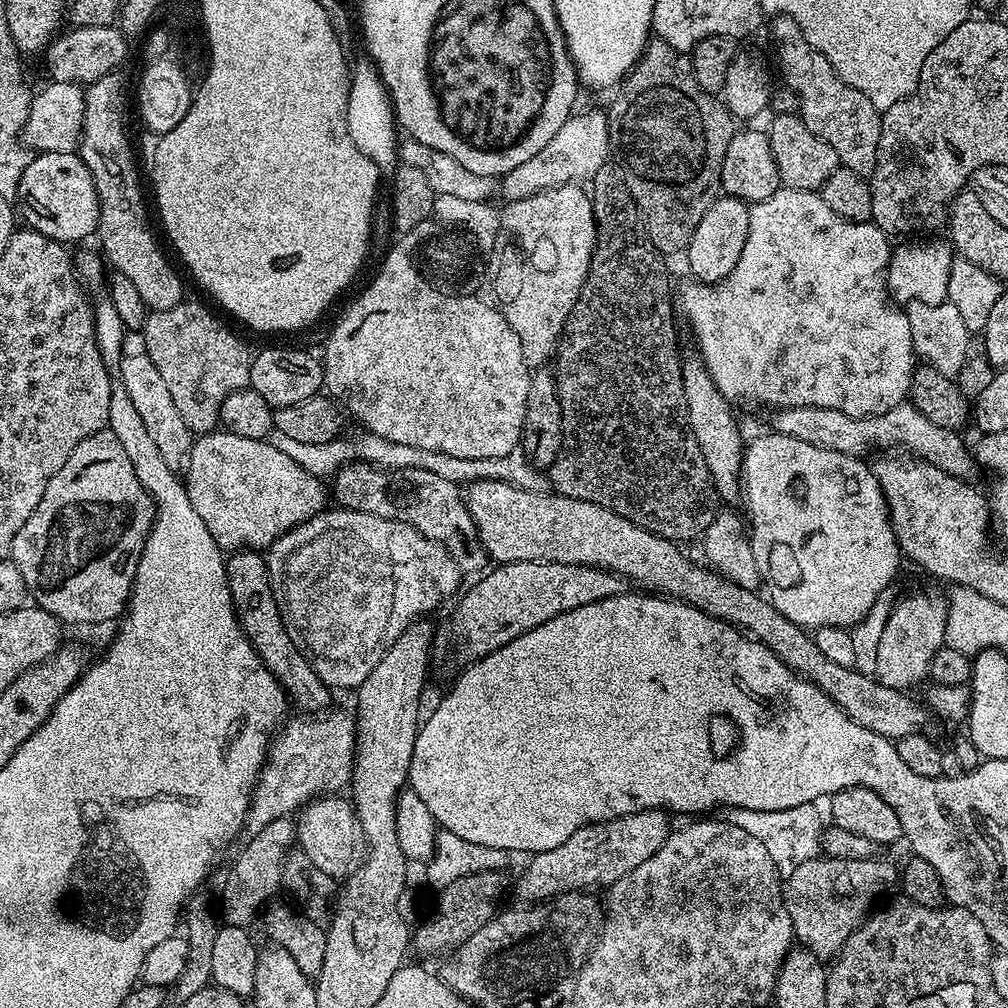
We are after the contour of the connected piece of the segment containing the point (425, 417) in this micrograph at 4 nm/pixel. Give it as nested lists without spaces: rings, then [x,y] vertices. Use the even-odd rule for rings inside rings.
[[[406,232],[399,239],[391,245],[383,260],[379,261],[380,273],[369,282],[368,289],[345,310],[344,317],[333,326],[332,333],[328,336],[328,345],[324,348],[324,356],[322,355],[324,388],[327,395],[335,400],[347,415],[349,412],[358,423],[365,424],[363,427],[367,431],[389,439],[392,443],[421,447],[422,450],[445,452],[453,455],[454,458],[494,459],[510,455],[522,444],[526,402],[532,381],[530,370],[522,358],[522,342],[518,342],[518,334],[510,330],[499,308],[493,306],[487,299],[486,301],[479,300],[479,295],[476,294],[470,296],[449,294],[447,296],[446,293],[431,288],[424,281],[425,277],[422,272],[412,272],[412,263],[408,261],[408,252],[412,252],[414,245],[414,234]]]

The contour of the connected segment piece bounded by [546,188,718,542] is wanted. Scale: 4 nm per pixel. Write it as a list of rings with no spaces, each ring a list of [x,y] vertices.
[[[626,190],[626,206],[622,208],[622,216],[618,216],[614,222],[602,224],[596,223],[596,248],[592,251],[592,261],[588,267],[588,277],[580,288],[580,296],[574,302],[574,306],[568,315],[568,321],[564,323],[564,334],[560,343],[556,345],[554,353],[554,375],[556,389],[562,406],[562,446],[558,458],[546,469],[546,475],[552,484],[552,492],[578,498],[586,502],[594,502],[598,506],[606,506],[606,510],[614,510],[614,514],[622,514],[630,522],[650,530],[654,534],[664,536],[668,540],[685,542],[703,537],[704,531],[714,522],[718,511],[718,497],[716,487],[712,484],[710,470],[706,470],[706,458],[702,458],[702,450],[698,450],[698,438],[694,438],[694,430],[690,430],[690,418],[688,417],[688,403],[686,402],[686,390],[682,382],[681,351],[672,352],[672,335],[678,332],[677,325],[672,324],[672,312],[674,316],[674,300],[668,295],[672,288],[668,285],[668,268],[664,265],[665,253],[659,252],[650,242],[650,234],[644,225],[644,218],[640,215],[638,206]]]

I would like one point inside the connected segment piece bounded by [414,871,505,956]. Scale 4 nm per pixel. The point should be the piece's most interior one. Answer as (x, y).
(464, 907)

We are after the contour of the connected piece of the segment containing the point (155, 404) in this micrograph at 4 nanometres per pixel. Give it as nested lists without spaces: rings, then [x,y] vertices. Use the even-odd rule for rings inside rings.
[[[137,350],[129,356],[128,353],[121,355],[118,371],[120,371],[119,385],[124,387],[126,394],[130,394],[130,402],[134,402],[139,416],[142,417],[142,423],[146,425],[150,439],[162,453],[166,466],[174,470],[183,469],[188,463],[188,455],[192,452],[194,434],[186,426],[186,422],[182,422],[182,414],[178,414],[178,406],[174,406],[174,394],[170,394],[162,374],[158,374],[158,366],[150,362],[147,352]]]

